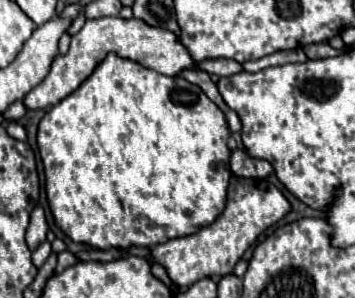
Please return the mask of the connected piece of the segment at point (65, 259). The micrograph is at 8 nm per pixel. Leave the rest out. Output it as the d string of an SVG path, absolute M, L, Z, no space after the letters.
M66 250L57 255L56 274L62 273L68 266L76 264L79 259L70 251Z

